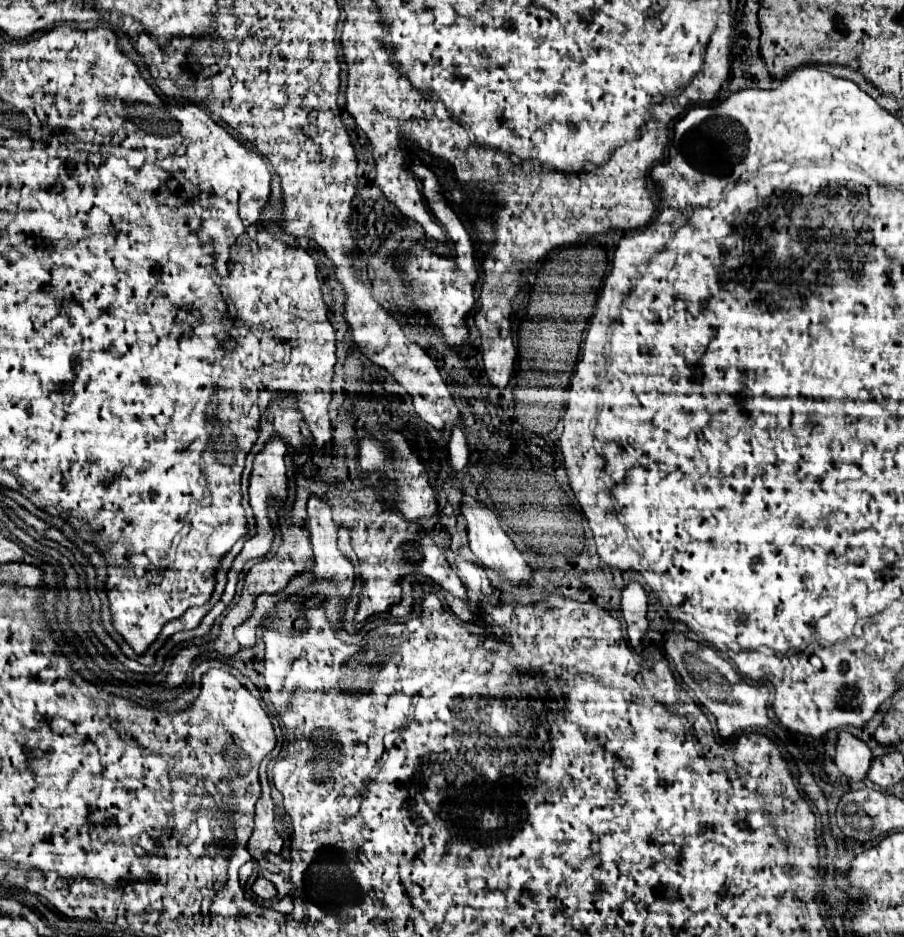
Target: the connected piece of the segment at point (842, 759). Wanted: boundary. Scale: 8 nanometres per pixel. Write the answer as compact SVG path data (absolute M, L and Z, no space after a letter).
M840 732L838 744L836 744L836 758L834 758L838 770L852 782L860 782L866 778L870 762L872 762L872 752L866 742L860 738Z

